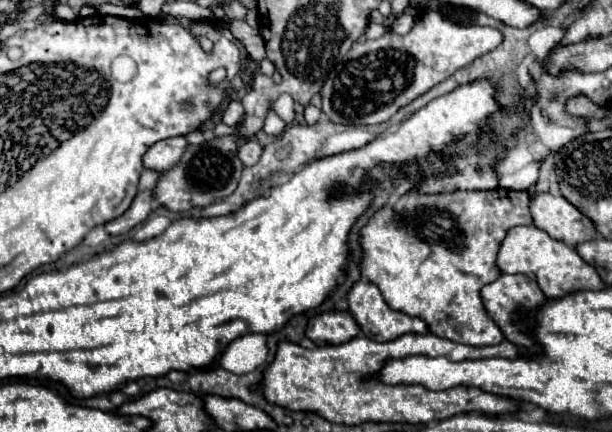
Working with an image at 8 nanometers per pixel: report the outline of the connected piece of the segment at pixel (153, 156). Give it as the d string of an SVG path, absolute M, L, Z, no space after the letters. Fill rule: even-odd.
M171 137L171 139L157 141L143 155L143 165L153 171L165 173L169 167L175 167L181 161L181 155L185 153L187 145L189 143L185 137Z

